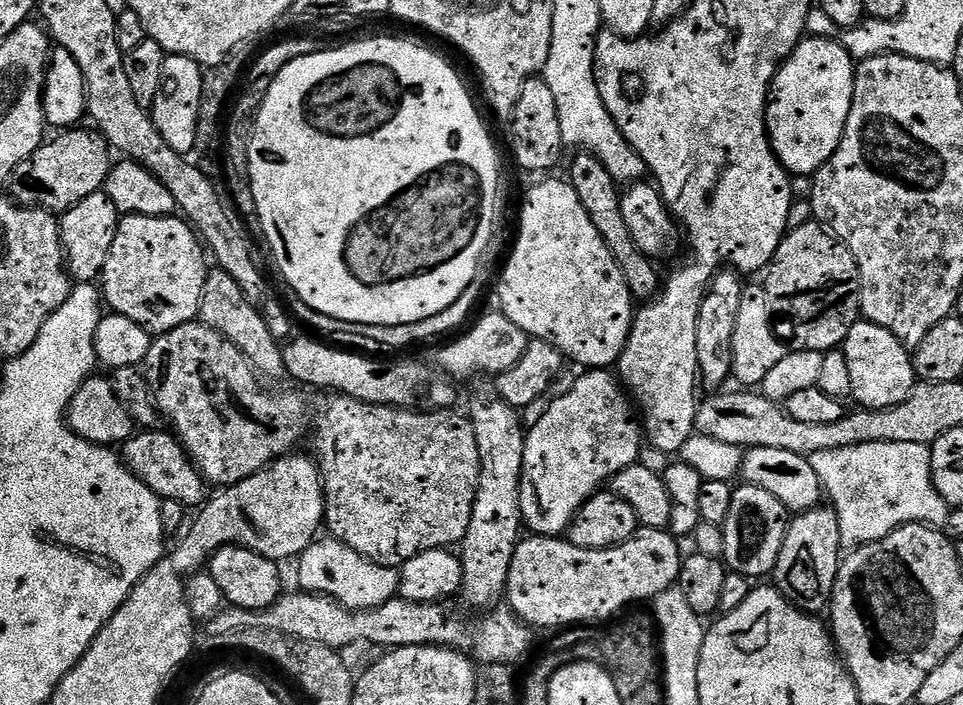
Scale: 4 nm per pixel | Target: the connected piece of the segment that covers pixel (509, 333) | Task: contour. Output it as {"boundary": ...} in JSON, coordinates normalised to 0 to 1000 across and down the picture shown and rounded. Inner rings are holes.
{"boundary":[[[512,440],[496,454],[481,474],[465,485],[470,488],[463,489],[457,499],[456,526],[464,530],[470,540],[486,539],[489,533],[501,532],[502,528],[509,528],[509,533],[514,536],[519,529],[538,519],[538,513],[542,513],[548,496],[550,478],[539,462],[534,462],[534,457],[530,457],[523,443]]]}

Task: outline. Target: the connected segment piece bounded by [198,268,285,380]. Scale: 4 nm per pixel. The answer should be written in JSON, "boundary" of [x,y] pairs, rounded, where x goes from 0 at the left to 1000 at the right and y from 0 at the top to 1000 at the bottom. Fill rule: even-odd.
{"boundary":[[[224,380],[217,384],[214,400],[210,406],[210,428],[208,430],[207,458],[218,462],[226,474],[231,474],[262,515],[271,535],[287,539],[296,532],[295,501],[292,489],[280,474],[280,462],[276,462],[273,441],[258,424],[258,418],[235,389],[235,383]]]}

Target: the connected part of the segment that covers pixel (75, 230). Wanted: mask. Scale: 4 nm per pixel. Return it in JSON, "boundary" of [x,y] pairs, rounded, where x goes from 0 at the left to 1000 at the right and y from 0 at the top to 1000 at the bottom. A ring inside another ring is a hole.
{"boundary":[[[106,270],[93,275],[93,281],[85,281],[85,287],[81,287],[61,308],[66,372],[76,399],[93,403],[105,396],[126,311],[127,304]]]}

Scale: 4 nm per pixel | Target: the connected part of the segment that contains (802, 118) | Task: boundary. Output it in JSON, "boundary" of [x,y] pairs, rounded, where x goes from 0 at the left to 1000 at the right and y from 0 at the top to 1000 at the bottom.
{"boundary":[[[836,54],[810,92],[802,116],[798,150],[798,197],[802,200],[802,217],[823,251],[842,251],[870,213],[883,162],[888,116],[889,91],[868,54]]]}

